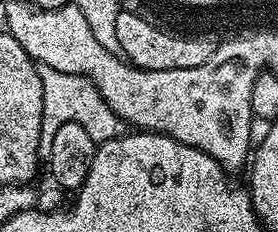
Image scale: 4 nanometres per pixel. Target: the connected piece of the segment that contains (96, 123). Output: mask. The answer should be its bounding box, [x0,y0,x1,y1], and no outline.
[37,65,123,155]

